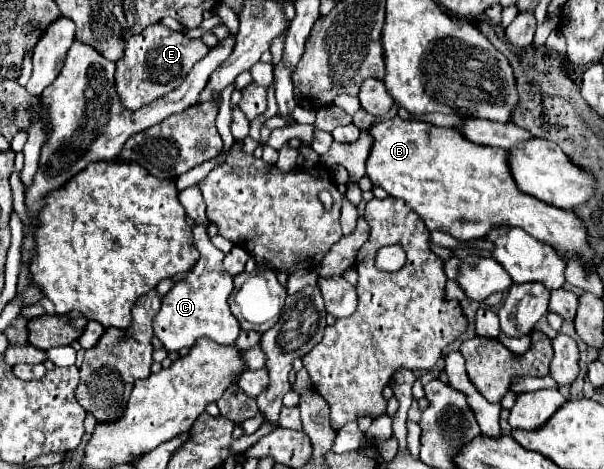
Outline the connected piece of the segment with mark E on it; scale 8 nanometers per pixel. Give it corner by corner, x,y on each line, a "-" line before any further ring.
160,23
150,25
144,29
144,33
126,43
124,57
116,61
116,91
122,105
136,111
142,105
148,105
152,99
164,97
184,81
192,65
206,53
208,47
202,43
202,39
190,39
188,35
172,31

